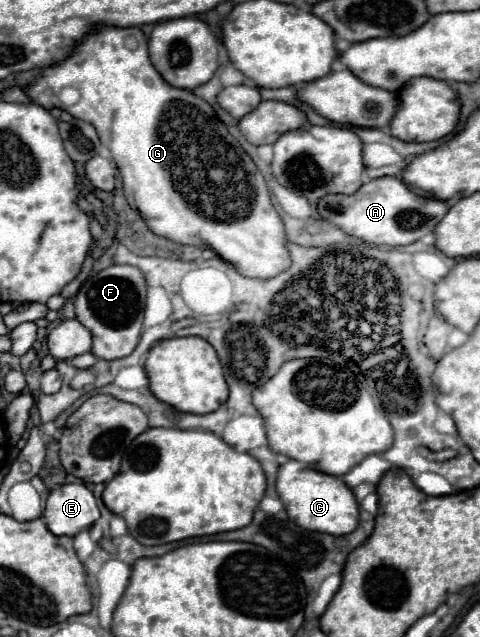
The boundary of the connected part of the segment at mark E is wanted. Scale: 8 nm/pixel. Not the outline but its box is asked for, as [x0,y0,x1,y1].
[44,484,100,536]

